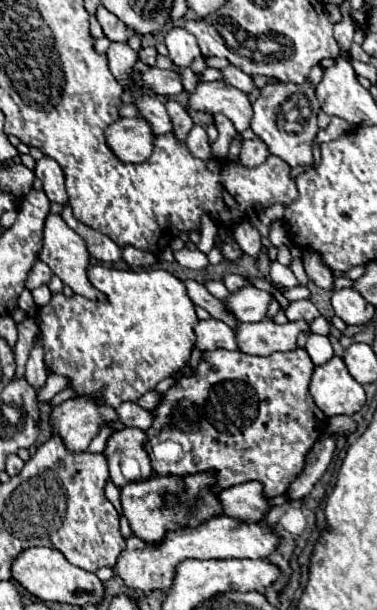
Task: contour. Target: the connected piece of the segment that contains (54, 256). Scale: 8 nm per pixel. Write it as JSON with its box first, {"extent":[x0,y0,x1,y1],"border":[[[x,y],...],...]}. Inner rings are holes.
{"extent":[38,214,104,300],"border":[[[50,214],[48,220],[44,222],[44,232],[42,232],[42,248],[38,252],[38,258],[50,266],[50,270],[66,284],[70,286],[76,294],[88,298],[88,300],[104,300],[104,296],[88,282],[86,268],[90,264],[90,254],[86,250],[86,242],[62,220],[60,214]]]}

